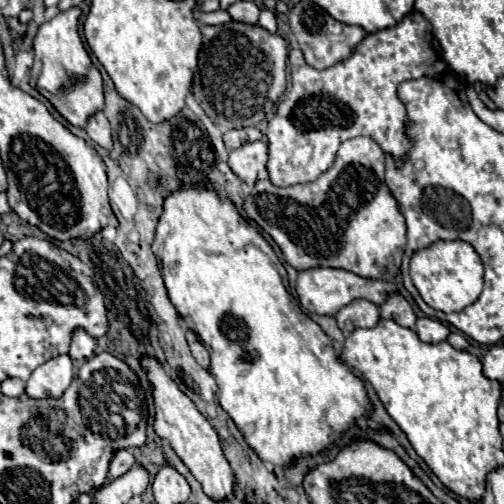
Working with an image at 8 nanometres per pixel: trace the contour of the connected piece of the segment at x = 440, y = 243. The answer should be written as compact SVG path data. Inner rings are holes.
M436 240L434 244L412 254L410 276L422 300L430 308L450 314L464 310L480 296L484 270L480 256L470 244L464 244L462 240Z

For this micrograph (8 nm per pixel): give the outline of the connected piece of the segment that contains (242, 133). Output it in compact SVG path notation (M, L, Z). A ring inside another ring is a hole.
M240 128L240 130L228 130L228 132L224 134L224 144L226 144L228 150L240 148L246 140L248 140L248 136L246 136L246 130L244 130L244 128Z

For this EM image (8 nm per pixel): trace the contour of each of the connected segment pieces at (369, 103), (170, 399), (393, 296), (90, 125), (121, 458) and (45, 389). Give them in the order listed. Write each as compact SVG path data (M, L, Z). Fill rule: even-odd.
M412 10L394 28L368 34L346 60L332 68L316 70L306 64L298 48L290 50L290 90L278 100L276 114L268 122L268 174L276 186L294 186L316 180L336 158L340 144L354 136L372 136L374 142L390 152L396 164L410 148L404 134L406 108L398 98L398 86L404 80L444 72L446 64L432 48L432 26Z
M142 354L138 358L138 362L144 368L144 372L148 376L148 382L152 384L154 410L156 410L156 416L154 416L154 432L162 440L170 442L170 446L174 448L174 452L190 468L190 472L202 484L204 492L210 498L214 498L214 500L228 498L232 494L232 490L234 490L234 474L232 474L232 468L230 468L228 460L224 458L224 452L220 448L220 440L218 440L216 430L196 410L194 402L178 388L178 384L164 372L164 366L160 364L160 360Z
M400 292L388 294L388 300L384 300L384 304L380 306L380 314L382 314L382 318L390 318L406 328L414 328L414 324L416 324L416 314L414 314L410 302Z
M96 112L88 118L86 126L84 126L86 134L102 148L106 150L112 150L112 134L110 134L110 124L104 116L104 112Z
M116 450L110 460L110 478L118 478L126 474L136 464L134 456L128 450Z
M68 354L56 356L38 366L26 382L30 398L60 398L74 378L74 366Z

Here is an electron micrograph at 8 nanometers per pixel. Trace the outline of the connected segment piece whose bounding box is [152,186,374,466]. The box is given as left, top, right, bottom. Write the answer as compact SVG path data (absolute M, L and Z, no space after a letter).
M184 186L168 196L152 250L160 260L172 304L210 352L210 372L218 384L220 406L262 462L290 466L296 458L324 452L342 438L352 422L372 414L374 406L364 382L338 360L330 338L290 296L288 274L272 246L244 222L232 202L220 200L216 190Z

